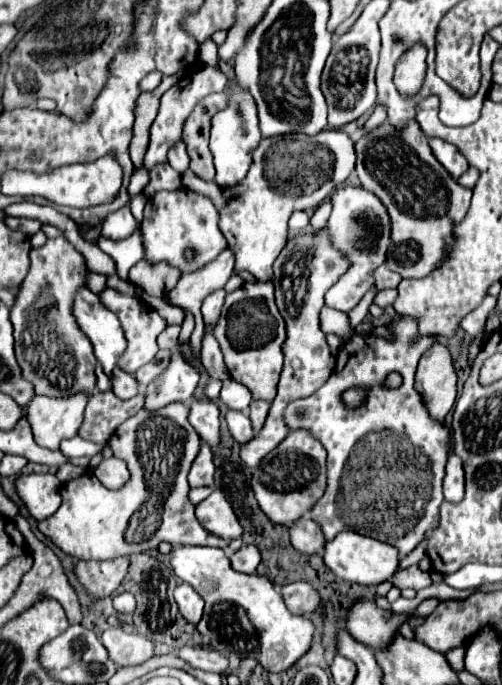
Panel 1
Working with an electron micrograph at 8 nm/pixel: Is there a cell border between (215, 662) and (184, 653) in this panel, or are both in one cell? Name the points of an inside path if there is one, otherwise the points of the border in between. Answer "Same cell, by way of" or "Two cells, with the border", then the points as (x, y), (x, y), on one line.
Same cell, by way of (199, 663)

